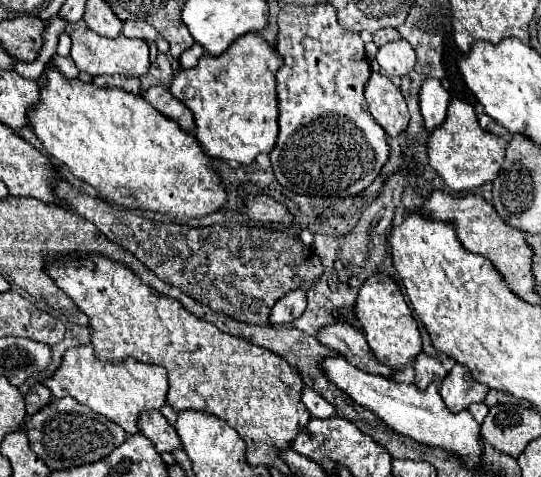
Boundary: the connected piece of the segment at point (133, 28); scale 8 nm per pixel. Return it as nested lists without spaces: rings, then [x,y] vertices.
[[[126,20],[124,22],[124,28],[122,28],[122,34],[128,36],[128,38],[144,38],[144,40],[150,40],[156,44],[158,52],[168,52],[168,42],[146,22],[134,22],[134,20]]]

